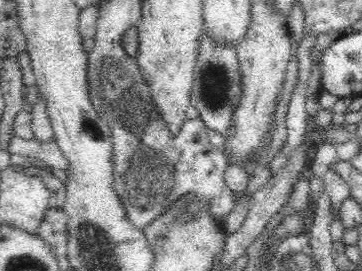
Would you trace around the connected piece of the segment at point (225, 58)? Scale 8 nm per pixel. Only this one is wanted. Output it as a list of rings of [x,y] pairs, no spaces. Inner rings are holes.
[[[201,35],[199,41],[199,57],[195,65],[193,89],[191,89],[191,105],[199,111],[199,117],[205,121],[207,127],[217,129],[224,137],[231,125],[232,113],[240,96],[240,71],[236,48],[223,41],[223,45],[216,45],[210,37]]]

